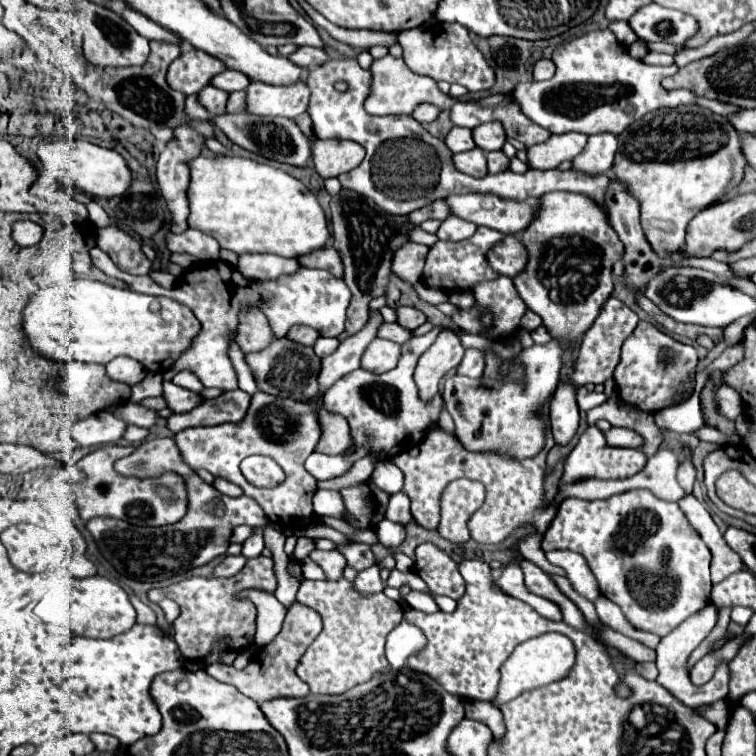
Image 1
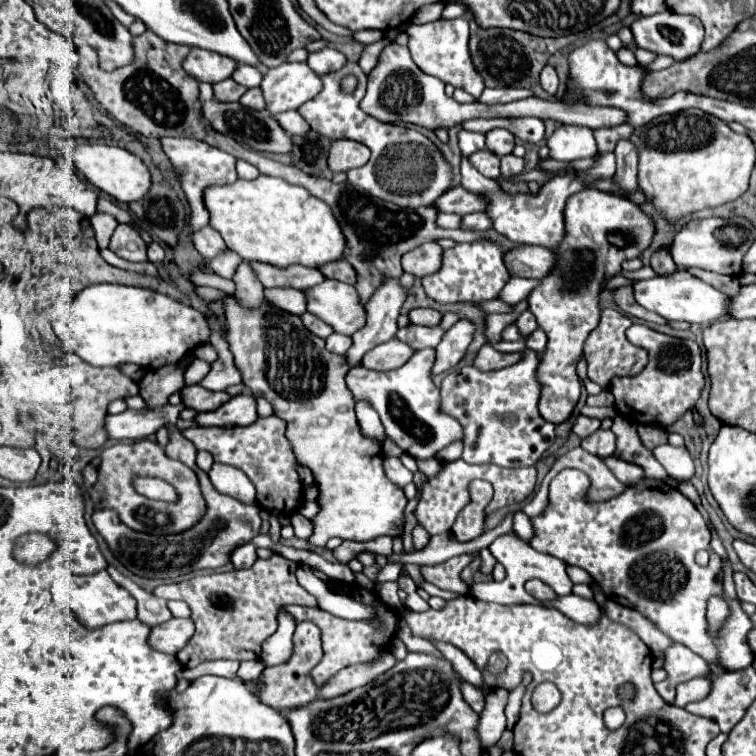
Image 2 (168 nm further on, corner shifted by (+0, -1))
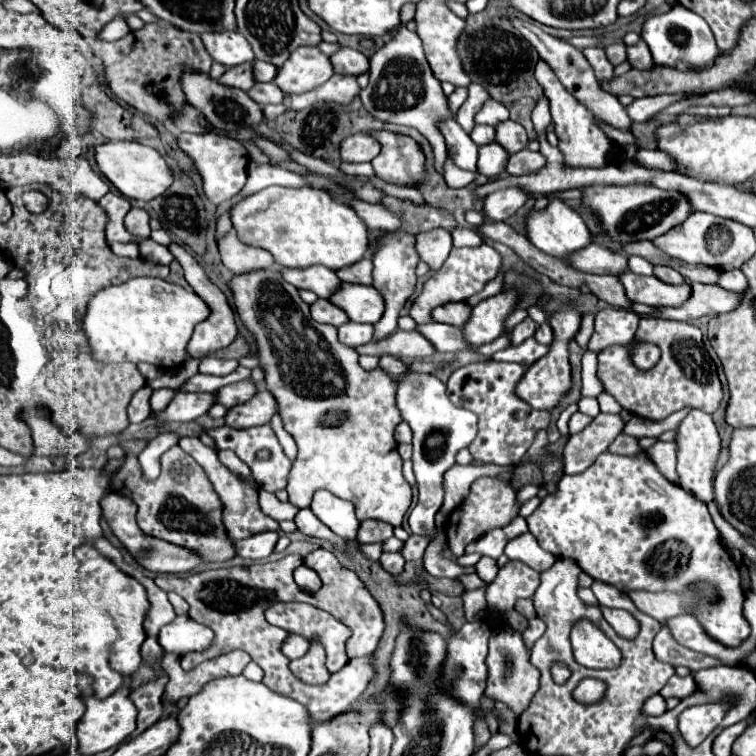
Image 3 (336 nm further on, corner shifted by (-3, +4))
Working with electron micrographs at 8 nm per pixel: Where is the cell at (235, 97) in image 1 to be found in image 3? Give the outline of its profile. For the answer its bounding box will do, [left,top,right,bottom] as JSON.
[247,83,285,105]

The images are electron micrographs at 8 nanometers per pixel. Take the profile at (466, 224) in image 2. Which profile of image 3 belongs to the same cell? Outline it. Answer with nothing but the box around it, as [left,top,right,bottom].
[483,185,529,221]

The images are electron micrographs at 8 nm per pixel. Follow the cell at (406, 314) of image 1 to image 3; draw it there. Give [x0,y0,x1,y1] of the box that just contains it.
[435,301,471,327]

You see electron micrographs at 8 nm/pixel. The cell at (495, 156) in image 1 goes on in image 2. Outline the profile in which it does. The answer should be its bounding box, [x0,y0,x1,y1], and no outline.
[500,154,524,178]

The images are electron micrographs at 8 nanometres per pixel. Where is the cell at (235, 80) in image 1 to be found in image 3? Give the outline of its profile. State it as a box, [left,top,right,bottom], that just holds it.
[255,61,277,81]

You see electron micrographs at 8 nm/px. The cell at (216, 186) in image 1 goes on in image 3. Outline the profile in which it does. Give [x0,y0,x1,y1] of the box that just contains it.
[233,187,369,271]

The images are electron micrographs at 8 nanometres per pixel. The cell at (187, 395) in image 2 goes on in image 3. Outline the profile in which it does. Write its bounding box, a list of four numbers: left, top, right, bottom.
[215,379,257,407]

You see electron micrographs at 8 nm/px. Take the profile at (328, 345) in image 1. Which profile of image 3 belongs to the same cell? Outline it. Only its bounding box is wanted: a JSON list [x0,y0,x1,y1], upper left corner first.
[339,321,375,347]

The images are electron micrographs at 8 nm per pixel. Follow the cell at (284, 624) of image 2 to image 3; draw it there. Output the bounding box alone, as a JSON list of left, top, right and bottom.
[283,635,309,659]

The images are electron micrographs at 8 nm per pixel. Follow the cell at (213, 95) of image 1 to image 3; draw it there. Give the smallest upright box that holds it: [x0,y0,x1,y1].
[219,61,255,91]

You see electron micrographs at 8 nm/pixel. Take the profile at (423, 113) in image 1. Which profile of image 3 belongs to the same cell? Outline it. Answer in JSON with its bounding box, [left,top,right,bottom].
[445,157,475,189]

